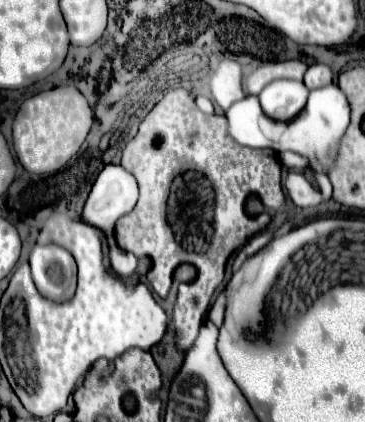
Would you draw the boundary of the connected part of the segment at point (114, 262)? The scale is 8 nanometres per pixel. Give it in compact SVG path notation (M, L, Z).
M111 248L109 260L117 276L131 276L137 268L137 258L131 252L125 252L121 248Z

